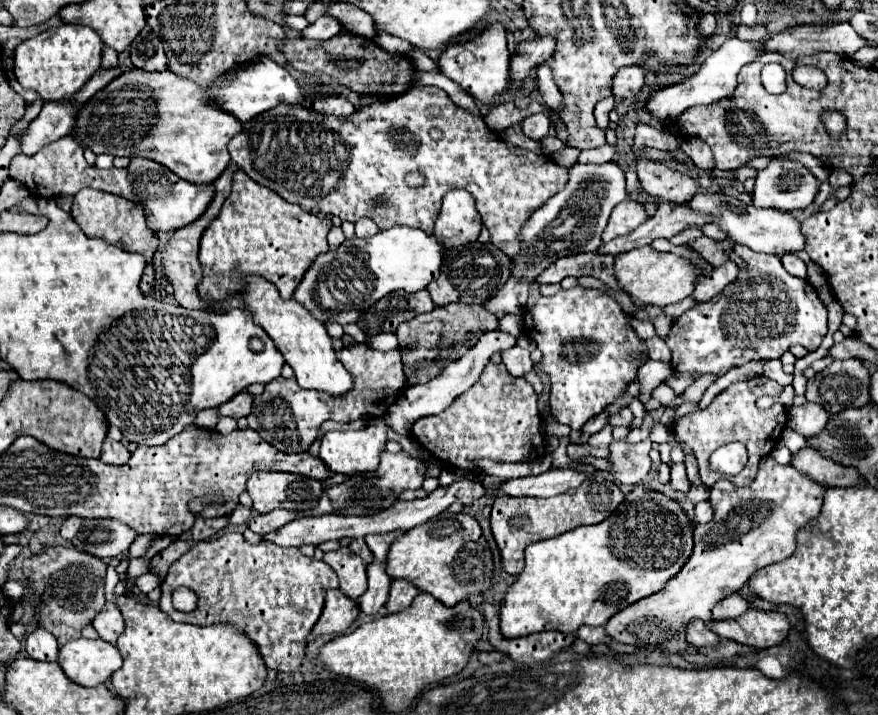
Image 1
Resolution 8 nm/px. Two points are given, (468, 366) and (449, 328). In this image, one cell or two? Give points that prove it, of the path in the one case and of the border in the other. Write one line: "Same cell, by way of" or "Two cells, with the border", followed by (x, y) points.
Two cells, with the border (408, 386), (427, 384), (432, 378), (439, 376), (443, 372), (443, 369), (445, 367), (448, 367), (453, 361), (458, 361), (462, 357), (462, 354)

